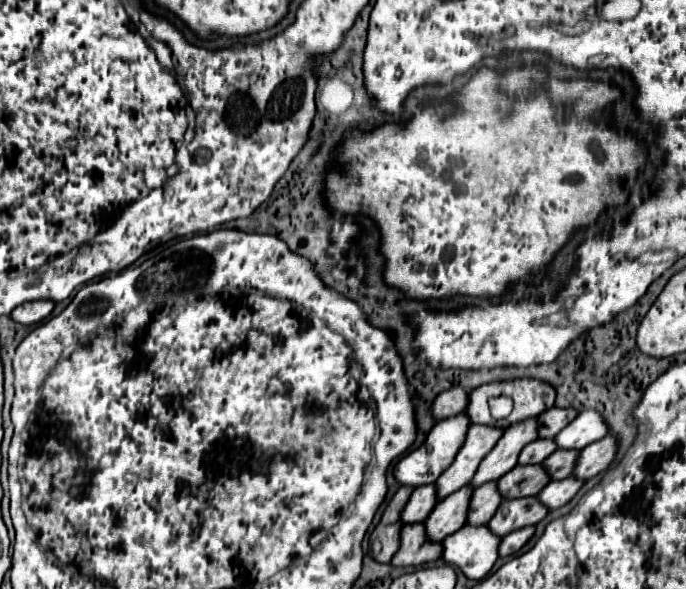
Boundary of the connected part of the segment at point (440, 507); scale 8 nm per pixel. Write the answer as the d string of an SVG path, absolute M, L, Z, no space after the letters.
M464 485L446 499L438 501L434 511L424 521L426 533L432 541L444 541L444 537L456 533L460 527L466 525L472 493L474 493L472 485Z

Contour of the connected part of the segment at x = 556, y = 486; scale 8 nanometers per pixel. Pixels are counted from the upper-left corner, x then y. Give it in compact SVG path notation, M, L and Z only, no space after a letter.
M568 477L564 481L550 481L540 493L538 499L548 507L548 509L558 509L562 505L566 505L584 485L584 481L576 479L576 477Z

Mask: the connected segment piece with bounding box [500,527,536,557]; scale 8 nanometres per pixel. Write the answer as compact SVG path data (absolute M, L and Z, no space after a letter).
M522 527L522 529L512 531L512 533L508 533L506 537L502 537L500 557L508 557L508 555L520 551L520 549L526 545L526 541L534 535L534 531L536 531L536 527Z

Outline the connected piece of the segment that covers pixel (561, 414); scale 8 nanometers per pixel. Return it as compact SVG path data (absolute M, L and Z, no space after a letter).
M552 407L540 415L540 437L556 437L574 417L578 415L576 409L560 409Z

